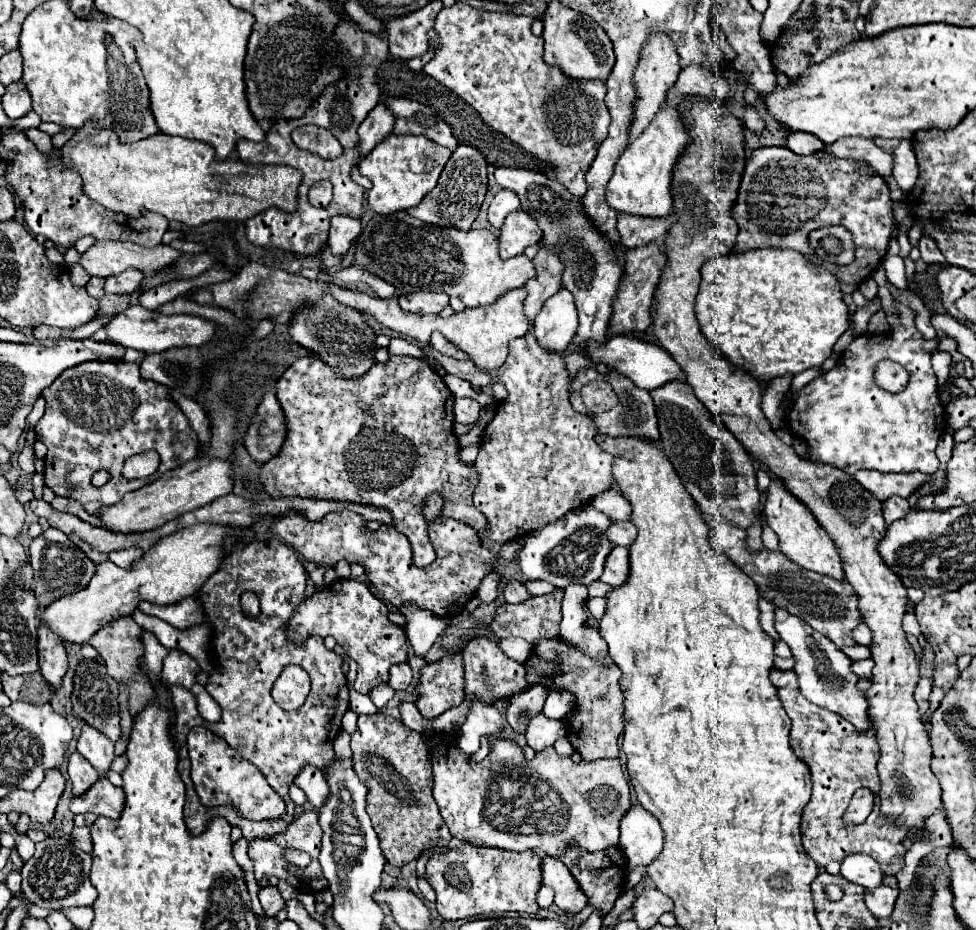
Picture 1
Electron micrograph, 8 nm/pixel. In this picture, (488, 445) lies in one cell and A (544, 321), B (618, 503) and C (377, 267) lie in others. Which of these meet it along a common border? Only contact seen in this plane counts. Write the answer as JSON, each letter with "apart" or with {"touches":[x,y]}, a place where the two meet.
{"A":{"touches":[533,322]},"B":{"touches":[598,493]},"C":{"touches":[535,274]}}

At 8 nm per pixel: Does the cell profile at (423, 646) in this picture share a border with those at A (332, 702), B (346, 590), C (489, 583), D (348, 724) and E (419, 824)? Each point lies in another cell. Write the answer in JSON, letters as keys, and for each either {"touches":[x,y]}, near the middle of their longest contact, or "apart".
{"A":"apart","B":{"touches":[406,637]},"C":"apart","D":"apart","E":"apart"}

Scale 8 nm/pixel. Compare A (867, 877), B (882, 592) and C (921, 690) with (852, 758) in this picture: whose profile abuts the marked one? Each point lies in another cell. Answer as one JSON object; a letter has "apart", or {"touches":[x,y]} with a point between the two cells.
{"A":{"touches":[867,855]},"B":{"touches":[880,787]},"C":"apart"}

